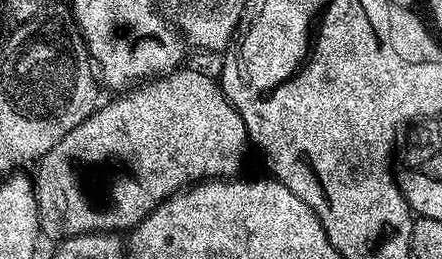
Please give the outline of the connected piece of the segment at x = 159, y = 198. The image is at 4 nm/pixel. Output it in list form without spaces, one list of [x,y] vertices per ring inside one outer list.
[[[183,66],[174,69],[173,72],[159,74],[153,78],[143,79],[141,82],[117,93],[115,100],[99,103],[94,112],[76,130],[64,134],[48,154],[37,161],[38,176],[33,177],[34,193],[38,203],[38,226],[43,237],[51,236],[54,242],[61,242],[70,236],[79,236],[88,232],[112,232],[121,233],[121,228],[133,230],[138,227],[145,216],[152,214],[156,206],[160,206],[170,199],[175,192],[203,180],[216,180],[219,178],[234,178],[239,175],[242,163],[246,160],[246,148],[248,149],[248,137],[246,134],[246,120],[240,118],[235,101],[221,88],[206,72],[197,72],[194,68]]]

